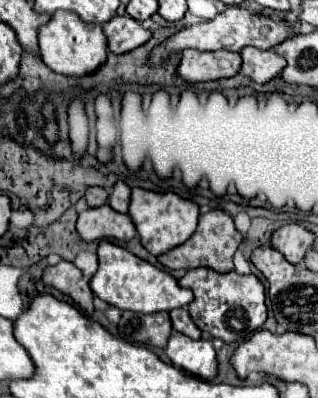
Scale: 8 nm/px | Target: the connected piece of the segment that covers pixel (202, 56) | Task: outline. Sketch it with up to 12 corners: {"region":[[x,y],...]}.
{"region":[[187,49],[175,75],[187,83],[233,77],[233,51]]}

